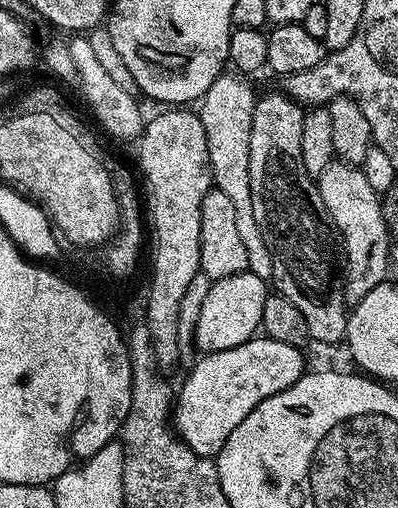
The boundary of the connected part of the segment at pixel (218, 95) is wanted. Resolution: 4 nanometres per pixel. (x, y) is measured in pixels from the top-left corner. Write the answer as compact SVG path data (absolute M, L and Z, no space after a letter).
M235 71L220 73L213 87L209 87L209 91L202 97L197 112L209 143L211 179L214 188L225 191L225 195L229 195L233 202L233 211L237 215L237 231L245 243L247 268L267 279L273 271L273 259L265 243L265 235L261 227L257 227L257 219L253 219L253 191L249 187L249 135L253 127L257 93L251 90L247 81L250 80L246 76Z

